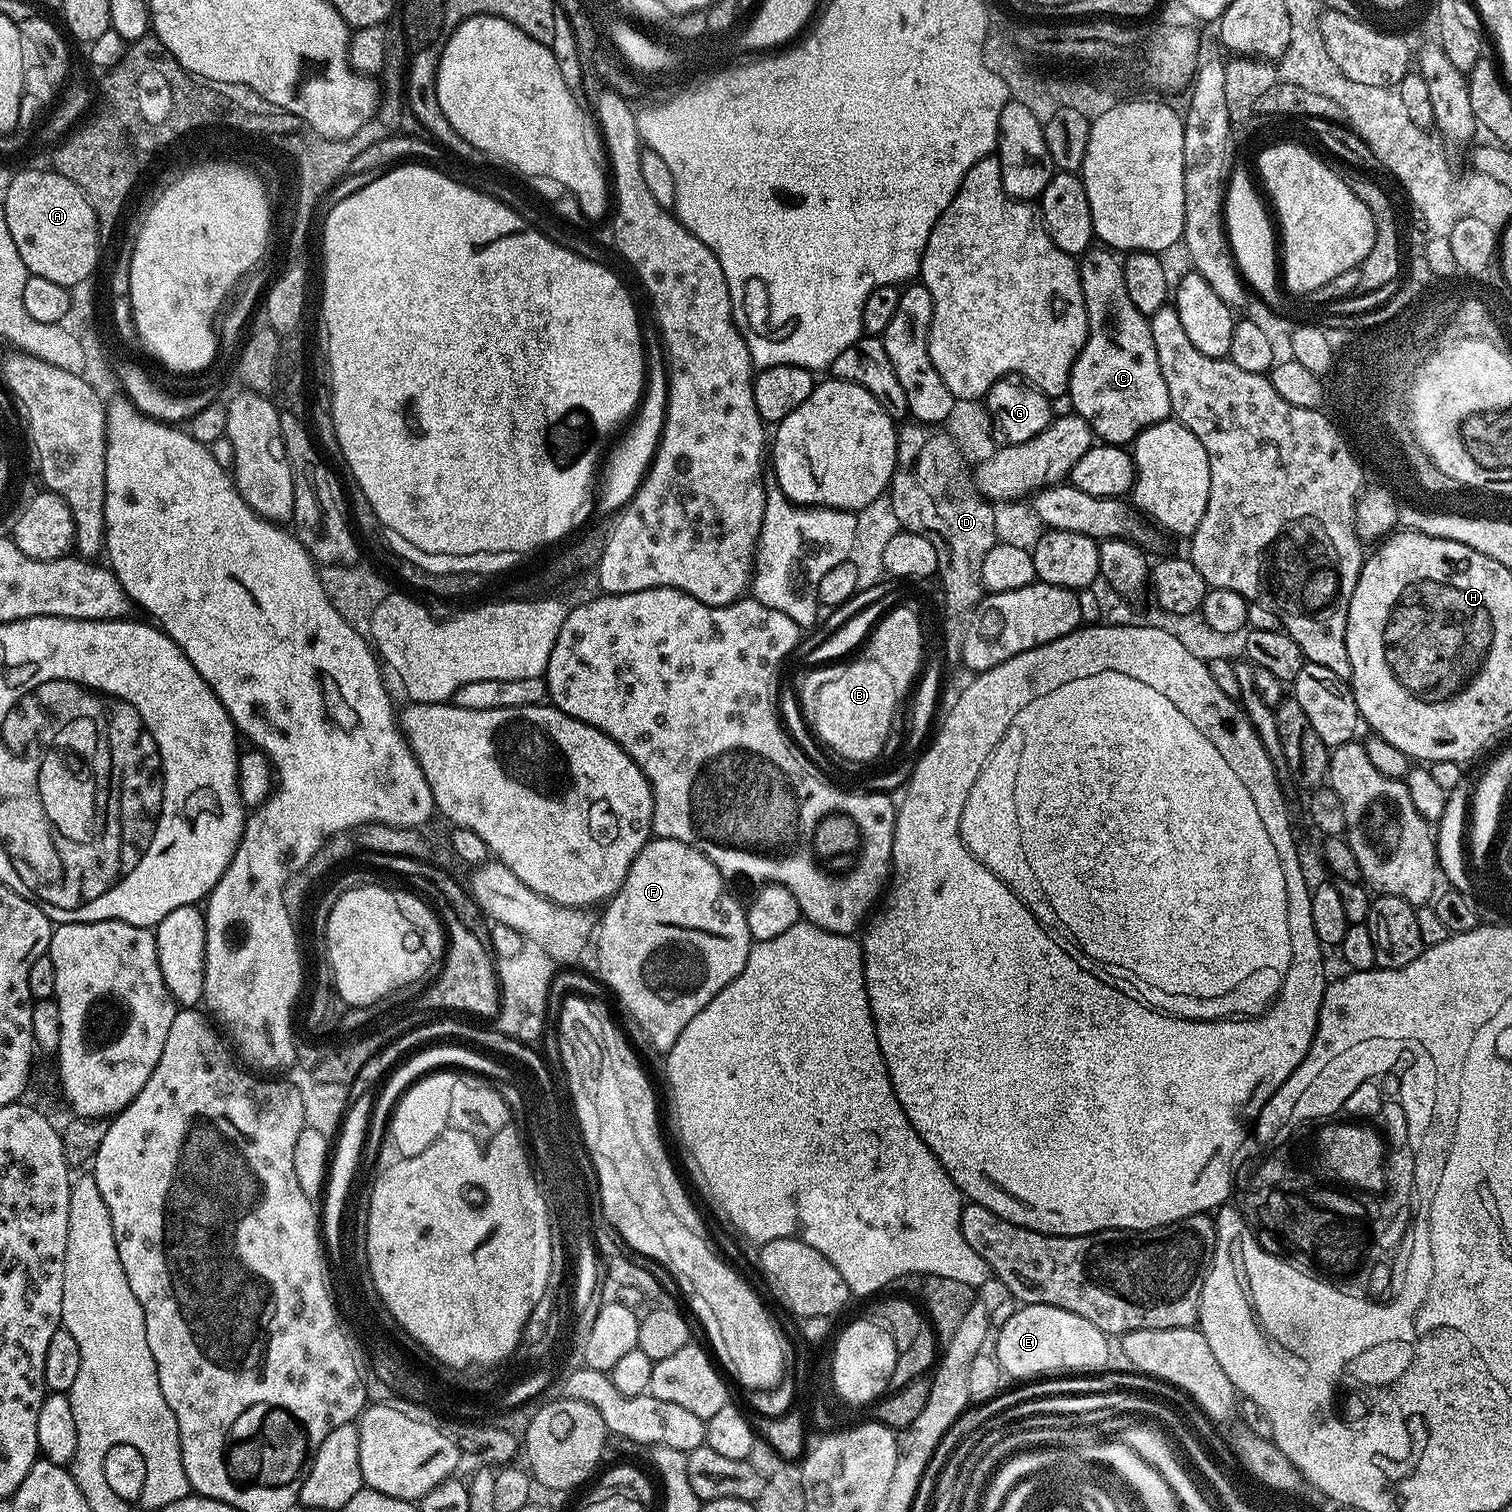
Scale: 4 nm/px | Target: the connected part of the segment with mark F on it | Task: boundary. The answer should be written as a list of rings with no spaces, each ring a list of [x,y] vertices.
[[[652,838],[634,858],[620,891],[607,901],[606,907],[603,909],[603,911],[605,910],[604,917],[598,920],[598,935],[594,940],[594,952],[596,948],[596,956],[600,959],[600,976],[608,983],[609,990],[620,999],[621,1006],[640,1023],[641,1030],[648,1035],[649,1042],[660,1051],[660,1054],[670,1051],[674,1042],[678,1042],[678,1034],[682,1034],[682,1030],[686,1030],[690,1018],[694,1018],[694,1014],[698,1014],[698,1010],[707,1006],[725,986],[734,982],[734,978],[738,978],[738,974],[742,974],[742,970],[746,966],[746,958],[754,943],[748,929],[746,908],[743,903],[739,904],[728,893],[728,888],[724,884],[727,884],[726,877],[716,869],[714,862],[710,862],[710,858],[703,856],[697,848],[691,848],[689,844],[683,844],[677,840]]]

